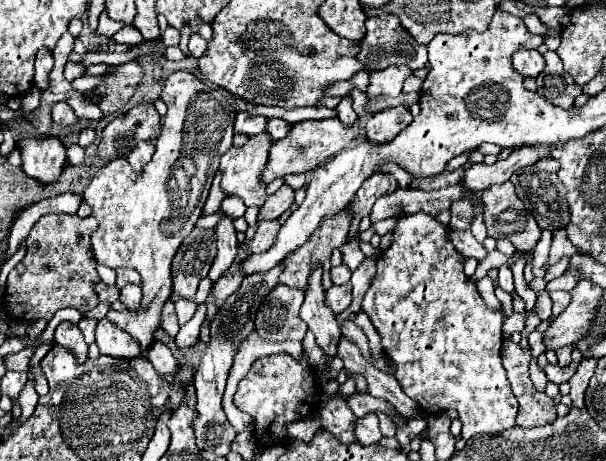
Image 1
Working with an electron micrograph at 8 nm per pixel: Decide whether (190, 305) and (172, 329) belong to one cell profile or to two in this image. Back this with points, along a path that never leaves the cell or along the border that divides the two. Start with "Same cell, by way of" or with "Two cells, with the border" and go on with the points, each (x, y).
Two cells, with the border (175, 303), (177, 319), (181, 325)

